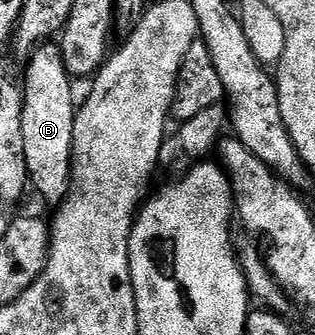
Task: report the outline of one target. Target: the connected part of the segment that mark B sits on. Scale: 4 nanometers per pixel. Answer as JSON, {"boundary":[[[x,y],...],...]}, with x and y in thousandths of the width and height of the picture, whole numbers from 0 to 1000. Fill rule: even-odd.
{"boundary":[[[140,128],[83,173],[86,209],[67,218],[73,260],[73,340],[67,343],[67,415],[79,427],[79,487],[86,525],[102,567],[114,564],[149,600],[184,606],[213,591],[225,555],[225,442],[232,439],[232,367],[244,322],[244,290],[225,269],[232,233],[213,215],[206,176],[184,131]]]}

